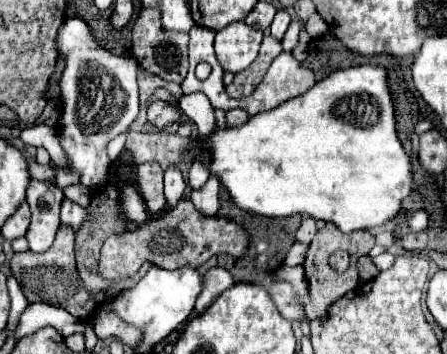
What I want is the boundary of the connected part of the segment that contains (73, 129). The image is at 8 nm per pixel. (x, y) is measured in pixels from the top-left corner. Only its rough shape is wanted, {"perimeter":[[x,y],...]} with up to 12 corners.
{"perimeter":[[79,17],[59,29],[61,147],[107,181],[107,143],[139,113],[137,61]]}

